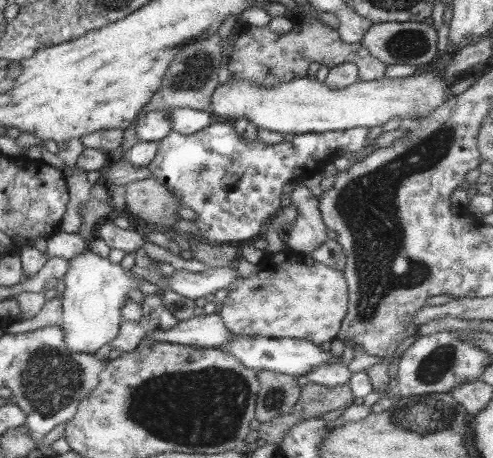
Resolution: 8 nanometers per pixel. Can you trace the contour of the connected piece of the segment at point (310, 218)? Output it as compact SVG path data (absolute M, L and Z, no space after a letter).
M302 184L294 187L289 194L290 204L295 206L297 217L288 228L287 251L311 254L326 239L326 226L317 209L317 197Z

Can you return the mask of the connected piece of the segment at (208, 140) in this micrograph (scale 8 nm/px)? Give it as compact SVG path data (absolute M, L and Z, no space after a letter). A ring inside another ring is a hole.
M209 123L207 127L188 135L171 130L163 139L157 141L157 152L146 168L159 184L171 190L173 196L179 198L181 206L195 212L194 225L199 230L195 235L196 238L210 244L229 244L239 240L249 240L261 230L263 222L271 219L279 211L281 208L279 196L285 183L303 181L314 174L321 174L324 166L332 160L339 148L359 153L367 145L366 135L365 127L355 127L333 132L294 135L291 141L269 145L257 138L255 140L239 138L230 123ZM227 176L235 176L235 184L229 185L229 190L223 183L223 178Z

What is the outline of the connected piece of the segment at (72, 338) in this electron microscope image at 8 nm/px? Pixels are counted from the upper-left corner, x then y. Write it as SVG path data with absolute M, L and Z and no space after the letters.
M86 248L67 261L67 270L63 276L61 311L62 342L71 353L93 354L103 345L113 341L121 323L120 310L127 299L127 291L139 288L141 279L132 276L130 270L119 263L112 263Z

